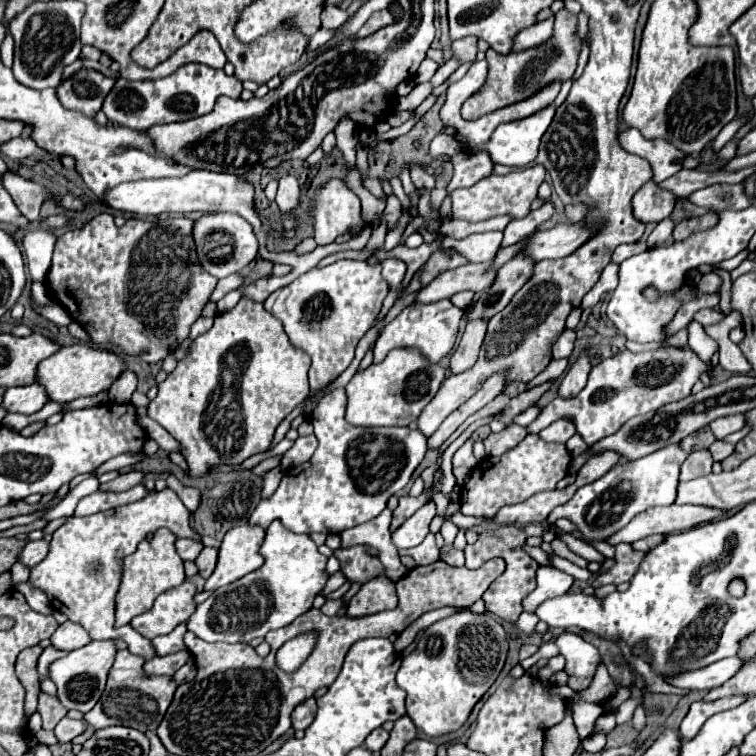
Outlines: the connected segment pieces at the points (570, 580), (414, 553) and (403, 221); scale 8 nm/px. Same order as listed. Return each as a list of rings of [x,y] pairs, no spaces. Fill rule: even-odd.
[[[540,566],[538,568],[538,574],[536,574],[536,580],[538,580],[538,586],[534,592],[530,592],[522,606],[526,612],[534,614],[536,608],[548,600],[548,598],[554,598],[554,596],[564,596],[572,584],[574,584],[574,576],[554,568],[554,566]]]
[[[429,533],[417,547],[400,549],[398,552],[400,556],[411,556],[418,566],[432,564],[439,559],[439,548],[437,547],[433,533]]]
[[[403,213],[397,223],[397,226],[387,232],[383,245],[384,250],[391,250],[399,244],[403,232],[409,224],[409,217],[410,215]]]

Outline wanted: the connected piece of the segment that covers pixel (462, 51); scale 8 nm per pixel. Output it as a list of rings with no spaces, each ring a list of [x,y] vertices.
[[[466,36],[466,38],[462,38],[462,40],[454,40],[454,42],[452,42],[452,56],[458,58],[460,64],[464,64],[464,62],[474,62],[474,60],[476,60],[476,52],[478,52],[476,40],[478,40],[478,38],[474,38],[474,36]]]

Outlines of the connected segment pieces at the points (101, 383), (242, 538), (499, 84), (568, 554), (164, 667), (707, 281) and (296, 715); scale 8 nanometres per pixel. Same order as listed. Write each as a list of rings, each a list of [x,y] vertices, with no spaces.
[[[74,344],[74,346],[64,346],[58,352],[54,352],[50,358],[42,360],[38,364],[36,382],[46,390],[48,400],[62,404],[62,402],[76,400],[80,396],[94,396],[110,388],[122,370],[124,370],[124,362],[116,354]]]
[[[234,526],[226,532],[222,546],[218,550],[218,564],[212,576],[206,580],[204,590],[216,590],[220,586],[240,580],[248,572],[260,568],[264,558],[260,556],[260,546],[264,540],[264,530],[258,526]]]
[[[560,10],[556,14],[554,22],[554,36],[550,42],[524,50],[524,52],[514,52],[514,54],[498,54],[492,48],[486,50],[486,62],[488,62],[488,78],[484,86],[472,94],[464,104],[462,104],[462,118],[474,120],[480,118],[482,114],[494,112],[498,108],[504,108],[508,104],[520,102],[528,96],[532,96],[536,90],[540,90],[544,84],[560,78],[566,80],[574,74],[576,70],[576,60],[580,52],[580,40],[576,36],[576,14],[570,14],[568,10]]]
[[[553,540],[551,542],[551,547],[554,553],[558,554],[562,558],[566,558],[567,560],[571,561],[577,566],[586,568],[589,564],[589,562],[586,559],[574,554],[574,552],[572,552],[561,540]]]
[[[188,650],[170,654],[170,656],[156,656],[154,660],[144,664],[144,672],[152,674],[152,676],[172,676],[180,666],[186,664],[188,660]]]
[[[708,272],[708,274],[704,274],[702,280],[698,282],[698,288],[700,288],[704,294],[714,294],[714,292],[720,288],[720,278],[718,278],[716,274]]]
[[[308,698],[302,704],[298,704],[292,712],[292,728],[294,730],[306,730],[316,714],[316,698]]]

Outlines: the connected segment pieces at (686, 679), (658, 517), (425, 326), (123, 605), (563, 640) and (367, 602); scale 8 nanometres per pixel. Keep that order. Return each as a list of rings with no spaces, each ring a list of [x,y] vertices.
[[[736,656],[724,658],[724,660],[718,660],[718,662],[702,668],[702,670],[666,678],[666,682],[672,686],[678,686],[682,690],[710,690],[710,688],[722,686],[726,680],[730,680],[744,664],[746,664],[746,660],[736,658]]]
[[[672,504],[666,508],[654,508],[638,514],[626,528],[608,538],[610,544],[620,542],[636,542],[650,534],[670,534],[670,532],[686,532],[698,524],[718,520],[726,516],[728,510],[710,510],[710,506],[694,506],[694,504]]]
[[[440,300],[432,304],[410,304],[406,306],[380,334],[374,346],[374,364],[382,362],[386,354],[394,348],[416,348],[424,358],[430,358],[430,362],[440,362],[454,346],[456,334],[458,334],[458,322],[464,316],[464,312],[454,306],[450,300]]]
[[[158,530],[150,542],[144,540],[134,554],[122,560],[122,580],[116,594],[116,624],[114,626],[130,624],[134,616],[150,610],[154,600],[162,592],[174,586],[180,586],[186,580],[182,558],[178,556],[174,548],[174,540],[176,536],[170,530]]]
[[[565,632],[558,636],[555,644],[565,658],[564,670],[570,676],[567,685],[576,692],[586,688],[600,662],[598,650],[592,644],[588,644],[582,636],[574,636],[572,632]]]
[[[380,574],[378,578],[372,578],[370,582],[366,582],[356,596],[352,596],[352,600],[348,602],[346,614],[352,618],[358,618],[358,616],[366,616],[382,610],[392,610],[396,602],[398,598],[396,598],[394,582],[388,576]]]

